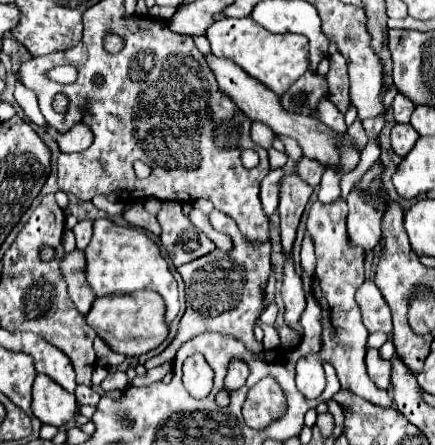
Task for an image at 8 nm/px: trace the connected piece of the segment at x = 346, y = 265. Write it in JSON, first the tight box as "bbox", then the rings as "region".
{"bbox":[307,197,393,407],"region":[[[343,197],[333,201],[333,205],[319,205],[319,201],[315,201],[307,217],[307,231],[315,241],[317,255],[317,267],[313,273],[313,295],[323,309],[323,359],[335,367],[341,387],[351,389],[357,397],[363,397],[375,405],[391,407],[393,399],[389,397],[389,393],[379,391],[365,373],[365,343],[369,333],[361,323],[359,305],[355,303],[355,291],[365,281],[365,257],[363,249],[349,245],[345,219],[347,201]]]}

